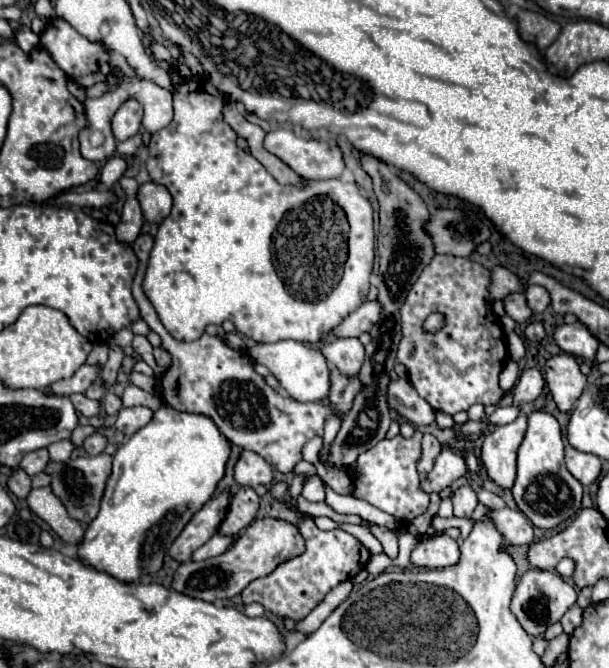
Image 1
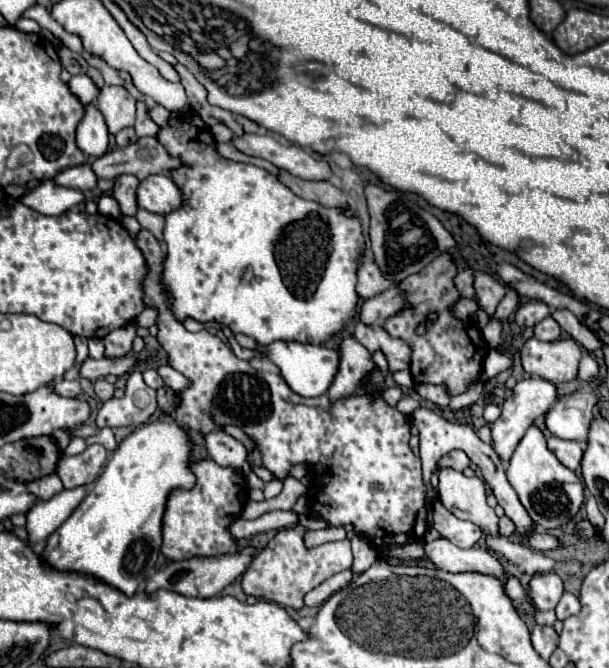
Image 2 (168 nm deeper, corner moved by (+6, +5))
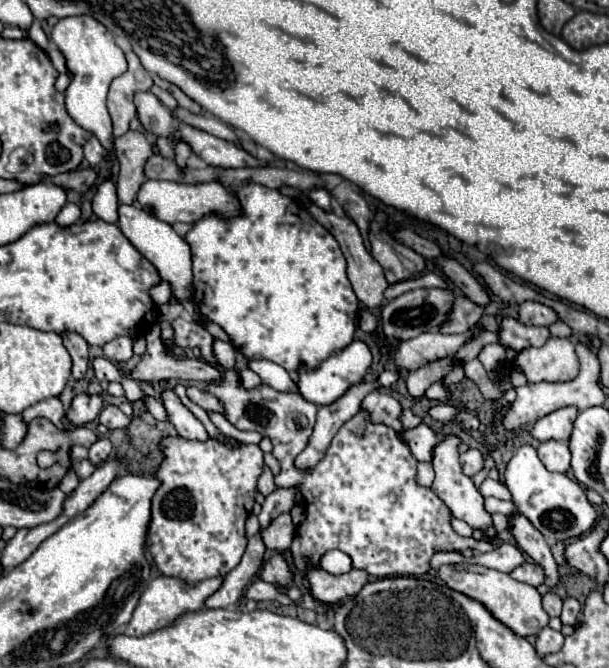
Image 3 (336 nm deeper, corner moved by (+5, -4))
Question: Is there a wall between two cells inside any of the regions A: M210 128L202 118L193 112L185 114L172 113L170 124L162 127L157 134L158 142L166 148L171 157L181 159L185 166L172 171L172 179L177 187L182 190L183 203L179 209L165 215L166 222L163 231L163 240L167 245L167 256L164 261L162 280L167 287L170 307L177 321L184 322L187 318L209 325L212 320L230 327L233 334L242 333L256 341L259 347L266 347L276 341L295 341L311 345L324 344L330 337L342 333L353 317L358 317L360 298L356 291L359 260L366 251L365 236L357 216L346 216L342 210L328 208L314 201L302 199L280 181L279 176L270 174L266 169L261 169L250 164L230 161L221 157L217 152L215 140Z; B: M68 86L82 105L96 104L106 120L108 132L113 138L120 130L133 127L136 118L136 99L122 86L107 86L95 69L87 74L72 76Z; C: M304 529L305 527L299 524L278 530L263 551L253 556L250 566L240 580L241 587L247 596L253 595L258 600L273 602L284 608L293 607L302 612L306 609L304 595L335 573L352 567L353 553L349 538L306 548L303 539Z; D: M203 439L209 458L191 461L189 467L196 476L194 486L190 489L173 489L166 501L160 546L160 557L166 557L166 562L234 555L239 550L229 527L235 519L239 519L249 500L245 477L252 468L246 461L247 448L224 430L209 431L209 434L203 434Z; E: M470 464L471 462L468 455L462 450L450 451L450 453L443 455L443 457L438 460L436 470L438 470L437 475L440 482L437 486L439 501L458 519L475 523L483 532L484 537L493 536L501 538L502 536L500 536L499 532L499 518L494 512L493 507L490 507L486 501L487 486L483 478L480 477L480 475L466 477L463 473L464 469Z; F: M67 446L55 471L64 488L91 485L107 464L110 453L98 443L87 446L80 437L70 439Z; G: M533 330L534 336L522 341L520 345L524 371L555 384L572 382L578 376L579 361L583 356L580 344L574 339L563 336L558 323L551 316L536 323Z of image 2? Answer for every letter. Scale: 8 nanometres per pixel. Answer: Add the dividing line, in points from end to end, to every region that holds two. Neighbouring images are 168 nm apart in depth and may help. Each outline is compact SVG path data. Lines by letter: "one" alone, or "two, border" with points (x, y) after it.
A: one
B: two, border (86, 74), (98, 87), (96, 103)
C: one
D: two, border (209, 458), (211, 457), (224, 466), (231, 466), (245, 476)
E: two, border (438, 471), (443, 466), (450, 466), (462, 472)
F: two, border (87, 446), (82, 452), (74, 456), (64, 453)
G: two, border (562, 335), (560, 338), (548, 341), (533, 337)

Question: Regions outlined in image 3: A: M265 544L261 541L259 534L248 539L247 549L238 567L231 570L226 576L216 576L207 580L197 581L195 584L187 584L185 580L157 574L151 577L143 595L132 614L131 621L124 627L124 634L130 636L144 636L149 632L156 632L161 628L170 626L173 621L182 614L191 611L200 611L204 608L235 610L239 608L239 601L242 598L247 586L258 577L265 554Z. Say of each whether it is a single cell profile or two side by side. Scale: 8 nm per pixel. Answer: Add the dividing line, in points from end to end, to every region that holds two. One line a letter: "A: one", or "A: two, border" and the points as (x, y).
A: two, border (224, 577), (218, 590), (204, 602), (204, 607)

